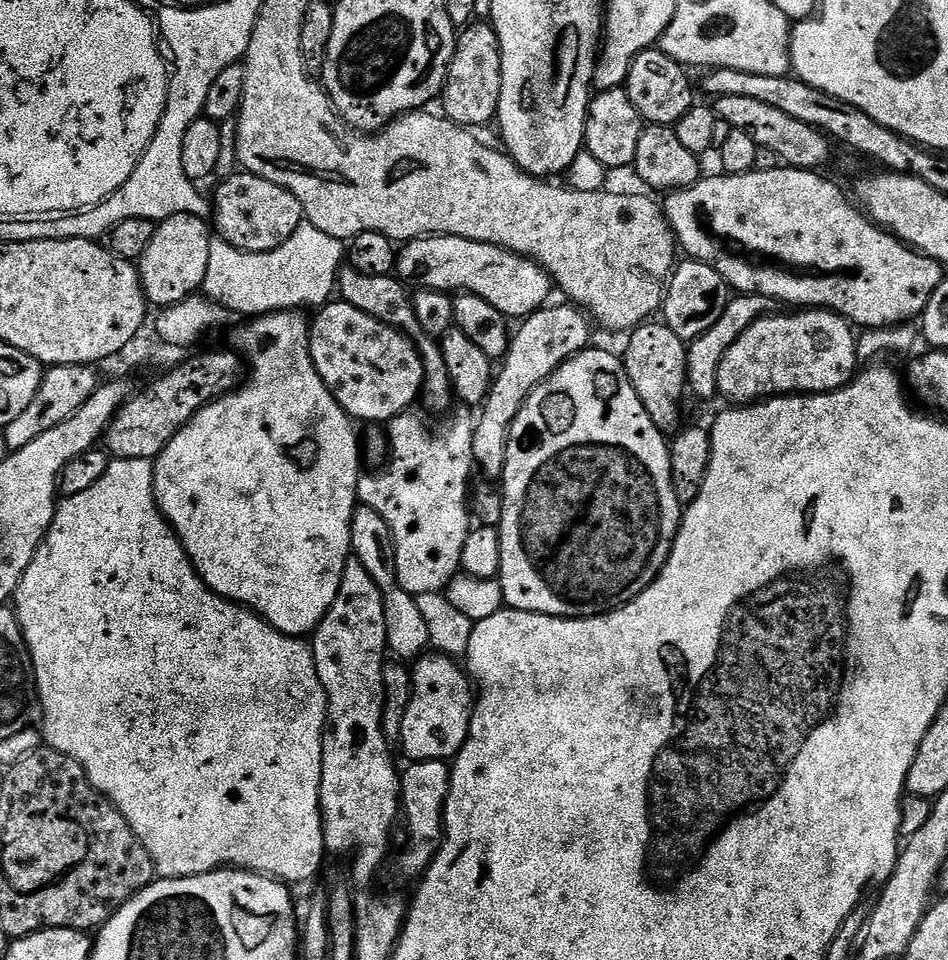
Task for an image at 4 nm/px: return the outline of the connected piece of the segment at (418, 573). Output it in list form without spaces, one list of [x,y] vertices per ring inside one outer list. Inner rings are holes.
[[[464,406],[457,407],[448,418],[449,420],[437,432],[432,432],[431,426],[416,413],[416,410],[403,412],[402,415],[392,419],[386,428],[391,444],[390,459],[382,470],[373,471],[373,476],[361,475],[360,485],[356,491],[359,503],[377,511],[389,526],[395,544],[399,585],[415,596],[432,592],[441,593],[447,589],[449,582],[461,569],[464,544],[470,531],[468,479],[472,476],[472,468],[474,472],[476,426],[473,413]]]

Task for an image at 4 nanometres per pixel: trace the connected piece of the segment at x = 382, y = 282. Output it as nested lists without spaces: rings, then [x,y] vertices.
[[[350,266],[340,269],[339,299],[354,305],[358,310],[362,310],[374,318],[378,318],[378,322],[382,322],[391,328],[397,328],[398,331],[403,332],[404,335],[409,336],[414,341],[416,349],[420,351],[422,366],[424,367],[422,404],[425,404],[432,412],[445,411],[444,413],[447,413],[453,407],[454,393],[448,367],[446,366],[446,358],[442,354],[439,343],[433,337],[424,335],[422,326],[418,322],[418,314],[414,314],[413,297],[410,292],[408,296],[407,291],[409,292],[409,289],[395,275],[362,274],[354,271]]]

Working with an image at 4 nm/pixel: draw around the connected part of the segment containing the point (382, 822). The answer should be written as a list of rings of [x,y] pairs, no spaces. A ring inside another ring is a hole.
[[[349,558],[338,598],[322,618],[310,640],[316,673],[328,695],[328,722],[322,750],[322,782],[320,783],[320,819],[324,822],[324,846],[336,856],[356,855],[352,872],[360,884],[368,884],[376,876],[384,855],[388,852],[388,839],[392,827],[398,824],[402,812],[400,803],[401,773],[392,761],[393,745],[383,730],[384,686],[383,670],[388,648],[383,598],[374,579],[366,572],[362,562]]]

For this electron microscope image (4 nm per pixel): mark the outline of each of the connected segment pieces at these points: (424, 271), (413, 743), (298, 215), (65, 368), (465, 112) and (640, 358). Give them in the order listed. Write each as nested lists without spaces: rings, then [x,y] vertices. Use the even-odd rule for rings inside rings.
[[[421,236],[419,240],[409,240],[399,249],[396,258],[395,275],[405,285],[413,286],[429,292],[446,292],[449,294],[467,294],[480,296],[494,310],[501,312],[509,318],[523,318],[531,316],[533,312],[540,311],[549,303],[548,295],[554,292],[552,277],[548,271],[531,260],[529,256],[520,256],[517,252],[511,252],[505,248],[499,248],[493,244],[474,242],[470,238],[458,238],[457,236]]]
[[[424,654],[415,661],[411,669],[412,697],[406,708],[406,716],[402,721],[402,730],[399,747],[404,747],[404,752],[409,761],[417,760],[442,760],[451,761],[462,750],[462,746],[468,740],[468,731],[472,725],[474,711],[474,684],[469,673],[463,667],[460,668],[455,659],[448,655]]]
[[[236,170],[233,176],[228,176],[221,182],[220,189],[216,192],[216,200],[214,196],[214,216],[215,212],[215,235],[221,240],[230,242],[230,246],[247,252],[273,252],[275,248],[282,246],[282,242],[290,238],[290,234],[294,234],[294,230],[298,230],[300,224],[305,223],[302,202],[298,202],[298,198],[294,198],[290,190],[261,176],[255,176],[253,172],[243,170]]]
[[[58,364],[49,367],[30,406],[26,406],[26,410],[22,410],[22,414],[18,414],[18,418],[14,418],[14,422],[10,422],[2,430],[6,446],[12,452],[17,452],[22,450],[22,446],[30,446],[34,438],[46,434],[46,430],[54,430],[54,426],[66,422],[66,418],[74,415],[100,387],[102,377],[96,371],[90,364]]]
[[[473,22],[456,37],[454,58],[448,67],[448,76],[444,79],[443,115],[469,130],[480,130],[483,124],[497,119],[496,111],[502,94],[502,54],[498,34],[491,23]]]
[[[663,322],[640,324],[637,328],[631,329],[628,338],[628,345],[625,346],[624,352],[622,351],[626,374],[638,394],[638,398],[642,398],[642,406],[646,406],[646,414],[650,414],[654,426],[658,426],[660,431],[665,434],[675,433],[682,424],[680,403],[683,402],[684,392],[686,396],[688,388],[688,344],[682,338],[678,338],[678,334],[674,334],[674,330],[670,330],[670,326]]]

